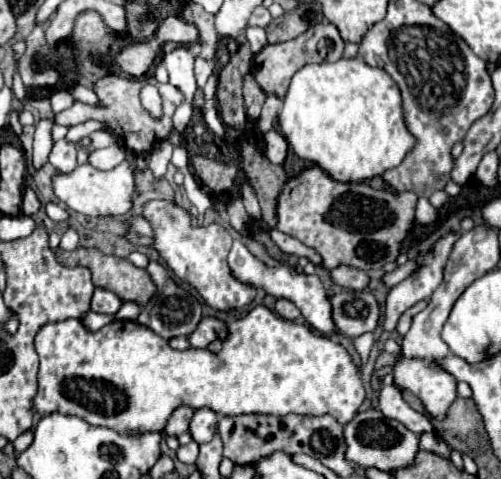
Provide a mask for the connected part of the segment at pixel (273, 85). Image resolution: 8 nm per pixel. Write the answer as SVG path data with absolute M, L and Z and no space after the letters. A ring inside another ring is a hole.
M323 20L293 40L287 40L281 44L267 44L259 54L253 56L251 74L255 76L255 80L267 94L285 96L291 76L299 68L303 68L305 64L311 64L311 62L335 62L343 56L343 48L345 48L345 42L343 42L339 30L331 22Z

